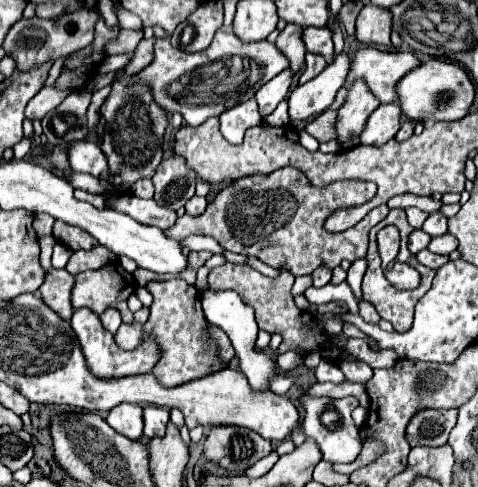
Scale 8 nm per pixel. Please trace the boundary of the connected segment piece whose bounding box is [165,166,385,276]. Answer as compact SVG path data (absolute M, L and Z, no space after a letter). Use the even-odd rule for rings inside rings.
M283 166L271 174L251 174L231 182L215 196L203 214L183 214L177 218L173 228L165 230L165 236L173 240L185 240L193 234L213 236L225 250L245 256L249 254L269 264L271 268L285 268L293 276L303 276L311 274L319 266L337 268L343 260L355 262L357 258L365 256L369 230L385 218L385 210L381 210L381 218L375 218L371 214L363 218L359 226L353 226L347 232L339 234L327 232L323 228L323 222L337 208L359 206L371 200L375 192L377 184L363 180L343 180L315 188L301 170Z

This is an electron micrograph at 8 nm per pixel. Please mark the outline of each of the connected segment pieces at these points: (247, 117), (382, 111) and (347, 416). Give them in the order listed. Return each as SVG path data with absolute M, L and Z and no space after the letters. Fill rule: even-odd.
M251 98L247 102L241 102L239 106L223 112L219 116L219 120L221 120L221 134L225 136L225 140L231 144L241 144L245 130L261 124L261 114L259 114L255 98Z
M381 104L369 118L361 132L361 144L383 146L399 132L401 106L399 104Z
M309 394L301 396L301 404L305 408L305 436L311 436L317 440L323 460L327 462L355 462L357 456L361 454L361 438L359 438L359 428L355 426L351 418L351 410L359 406L357 398L341 398L341 400L331 400L331 398L309 398ZM327 412L327 424L323 422L323 414Z

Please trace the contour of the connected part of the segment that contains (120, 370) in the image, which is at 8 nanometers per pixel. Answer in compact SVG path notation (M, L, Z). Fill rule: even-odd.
M79 308L73 312L73 318L71 318L71 326L81 342L81 348L83 348L83 354L87 358L87 366L91 368L91 372L99 378L111 378L111 376L135 376L135 374L143 374L143 372L151 372L153 366L157 364L159 360L159 344L153 336L145 336L141 346L131 350L131 352L125 352L121 350L115 340L113 340L113 334L107 332L103 326L101 326L101 320L95 312L87 310L87 308Z

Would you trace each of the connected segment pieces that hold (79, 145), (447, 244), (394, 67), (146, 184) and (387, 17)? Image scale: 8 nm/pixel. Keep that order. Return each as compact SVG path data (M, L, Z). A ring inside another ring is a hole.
M91 140L69 142L67 144L67 156L69 156L69 166L75 172L85 172L85 174L91 174L99 180L109 178L107 160L95 142L91 142Z
M443 234L431 240L429 250L435 254L451 254L453 250L457 250L457 238L453 234Z
M361 48L353 56L347 84L355 80L367 80L367 86L381 102L397 102L397 84L413 68L419 68L421 60L415 52L383 52L377 48Z
M137 180L133 186L131 186L131 192L135 196L141 196L141 198L153 198L153 182L151 180Z
M375 4L365 6L357 18L355 36L361 44L377 44L377 46L389 48L391 46L391 12Z

